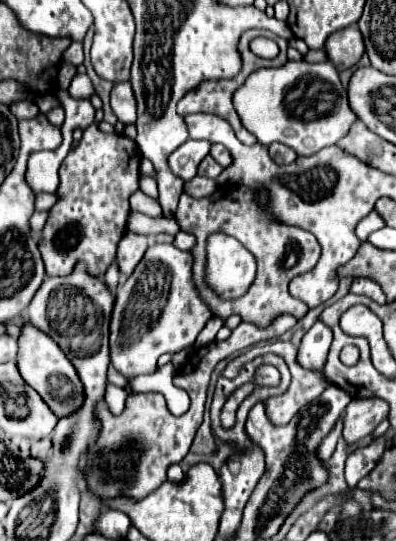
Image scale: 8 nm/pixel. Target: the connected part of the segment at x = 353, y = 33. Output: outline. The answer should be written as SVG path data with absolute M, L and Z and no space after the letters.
M357 25L331 33L325 43L327 59L337 69L353 67L361 59L363 51L365 51L365 45L363 45L363 37L361 37Z

